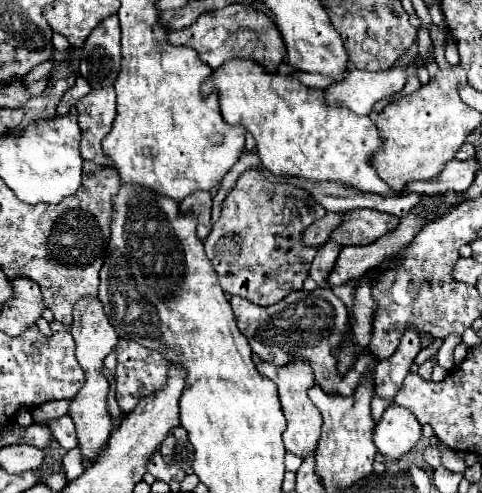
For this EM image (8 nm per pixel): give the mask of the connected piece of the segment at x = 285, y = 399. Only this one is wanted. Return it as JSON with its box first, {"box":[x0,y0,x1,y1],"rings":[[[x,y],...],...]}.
{"box":[256,360,322,458],"rings":[[[292,360],[288,366],[278,368],[276,364],[258,362],[256,368],[262,376],[270,378],[278,388],[278,396],[280,396],[280,402],[282,402],[282,412],[284,412],[286,422],[288,422],[288,426],[284,430],[286,450],[294,452],[300,458],[306,458],[308,454],[312,454],[316,450],[316,444],[320,440],[320,424],[322,424],[318,408],[308,398],[308,388],[314,384],[314,374],[312,374],[310,364],[306,364],[306,360]]]}

